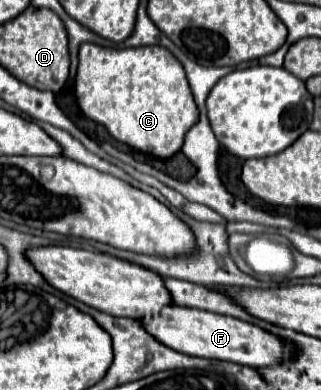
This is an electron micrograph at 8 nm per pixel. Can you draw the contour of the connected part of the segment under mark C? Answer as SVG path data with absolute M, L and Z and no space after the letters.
M82 43L74 93L84 115L104 125L116 141L122 141L138 151L154 153L156 157L172 157L178 153L178 149L182 149L182 137L186 137L188 129L198 123L198 107L194 105L184 67L166 47L160 45L110 49L96 43Z

